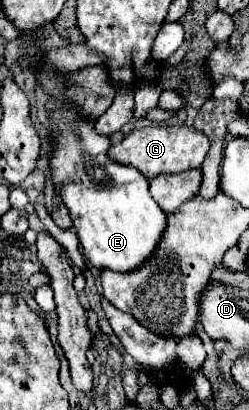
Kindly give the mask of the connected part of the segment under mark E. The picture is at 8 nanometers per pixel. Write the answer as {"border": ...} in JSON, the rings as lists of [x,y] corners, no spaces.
{"border":[[[35,73],[35,77],[37,77],[37,83],[43,85],[45,91],[51,95],[51,101],[47,103],[47,109],[51,111],[51,135],[53,135],[51,179],[55,187],[61,189],[61,197],[69,207],[73,227],[83,245],[83,255],[93,267],[99,267],[99,269],[111,269],[119,273],[131,273],[139,269],[161,243],[161,237],[167,229],[167,213],[159,209],[159,205],[153,201],[149,193],[149,181],[145,181],[145,177],[141,177],[137,169],[117,165],[115,161],[107,159],[107,151],[111,147],[109,137],[99,135],[91,121],[79,119],[75,107],[63,101],[65,81],[57,79],[57,75],[45,75],[45,73]]]}

